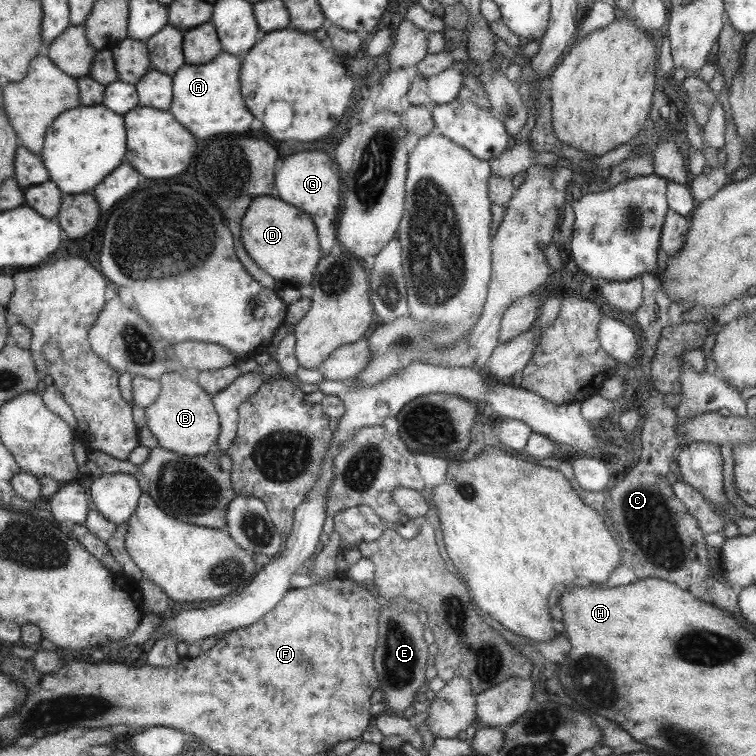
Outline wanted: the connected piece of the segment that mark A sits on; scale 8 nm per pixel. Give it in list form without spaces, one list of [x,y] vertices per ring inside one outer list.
[[[221,53],[203,65],[185,64],[179,67],[172,80],[172,99],[169,112],[179,124],[187,124],[195,138],[203,140],[221,132],[247,132],[253,116],[243,106],[239,96],[239,60],[230,53]]]

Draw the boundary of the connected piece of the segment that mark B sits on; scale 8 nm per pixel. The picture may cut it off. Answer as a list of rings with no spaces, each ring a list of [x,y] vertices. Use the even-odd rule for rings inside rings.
[[[175,371],[163,373],[158,380],[160,391],[153,405],[145,409],[145,426],[157,439],[161,448],[187,455],[205,456],[210,447],[217,443],[221,426],[217,424],[217,414],[213,410],[209,396],[201,390],[197,383],[185,380],[183,375]]]

